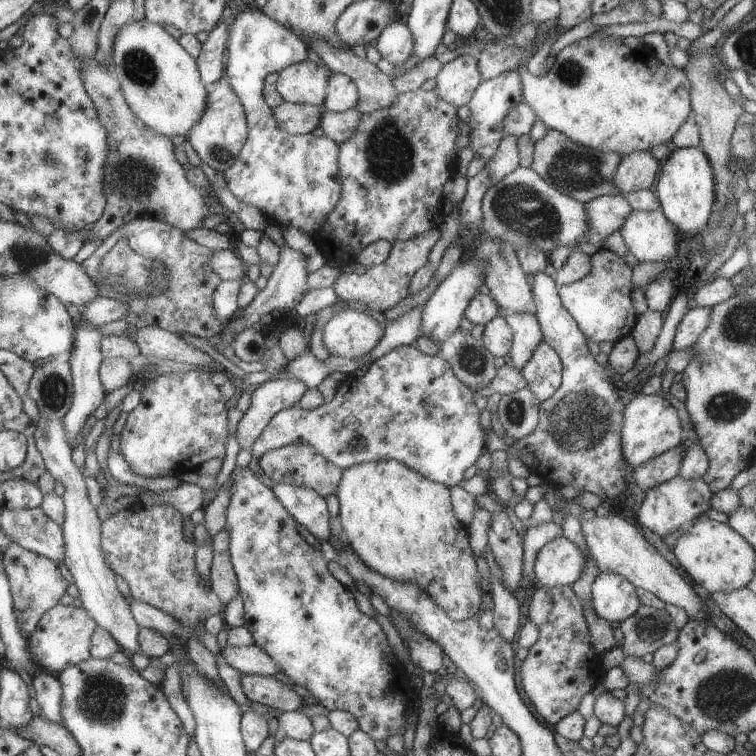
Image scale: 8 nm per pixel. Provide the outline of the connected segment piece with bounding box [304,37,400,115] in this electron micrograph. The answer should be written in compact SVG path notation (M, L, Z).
M304 37L308 46L317 52L317 54L325 62L332 73L342 73L348 75L356 84L359 92L359 101L356 106L361 114L373 113L374 111L391 107L400 94L397 88L394 86L393 78L390 75L386 75L380 71L375 63L371 63L367 60L362 60L354 54L350 48L335 49L331 42L324 41L319 37Z

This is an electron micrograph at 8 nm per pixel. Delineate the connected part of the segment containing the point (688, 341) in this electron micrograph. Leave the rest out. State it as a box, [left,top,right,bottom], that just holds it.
[674,307,712,350]

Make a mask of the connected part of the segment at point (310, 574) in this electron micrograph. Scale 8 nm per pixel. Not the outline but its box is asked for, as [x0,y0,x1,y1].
[226,466,418,743]

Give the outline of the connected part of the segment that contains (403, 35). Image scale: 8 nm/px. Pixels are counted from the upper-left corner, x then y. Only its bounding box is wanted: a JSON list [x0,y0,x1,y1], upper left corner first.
[375,18,414,65]

